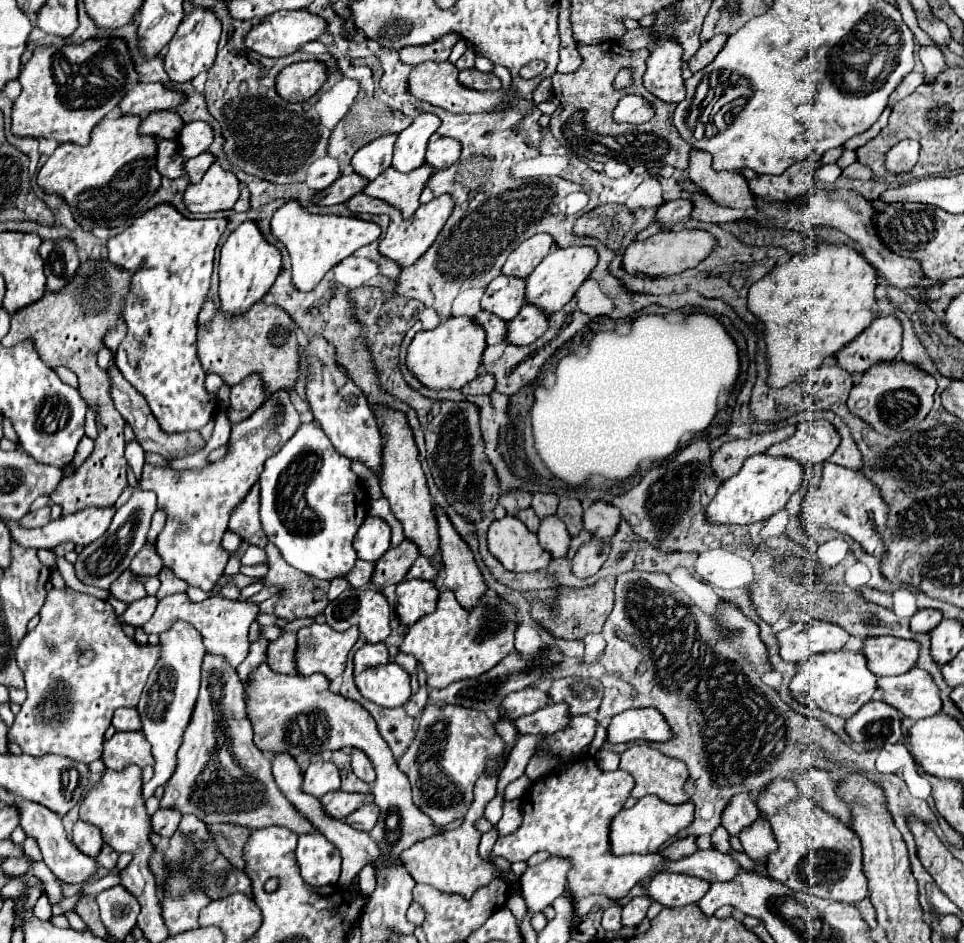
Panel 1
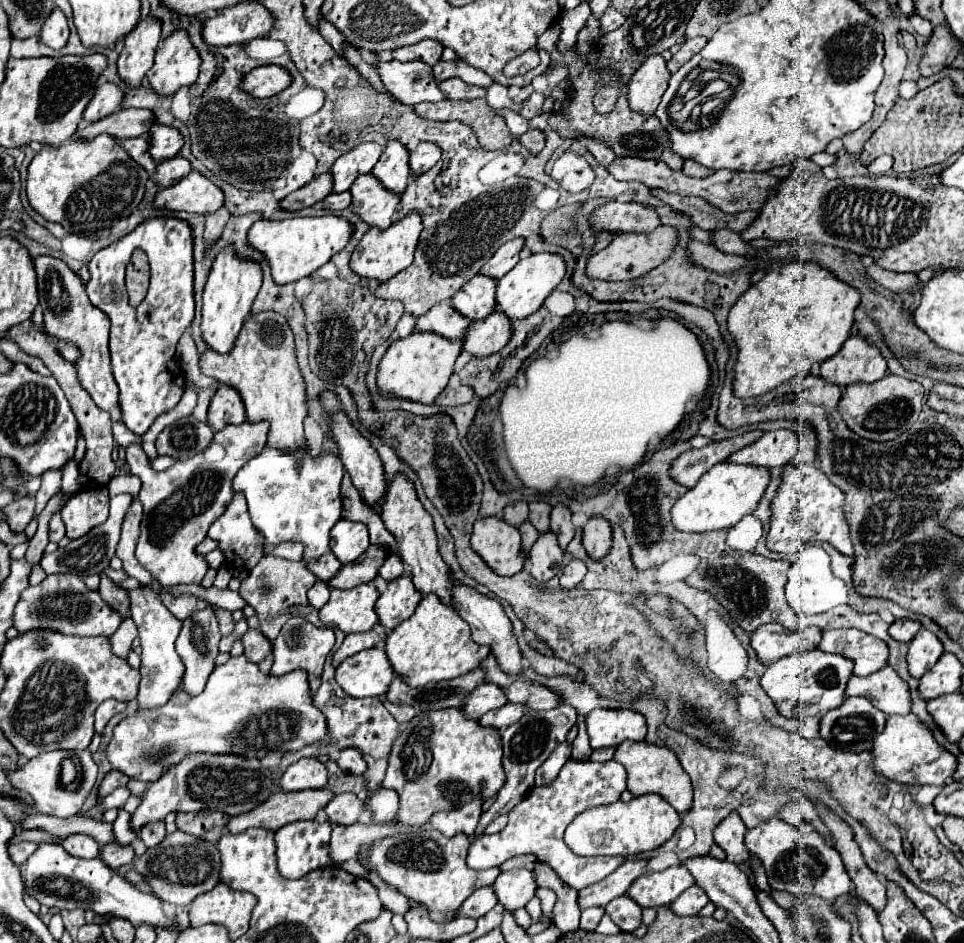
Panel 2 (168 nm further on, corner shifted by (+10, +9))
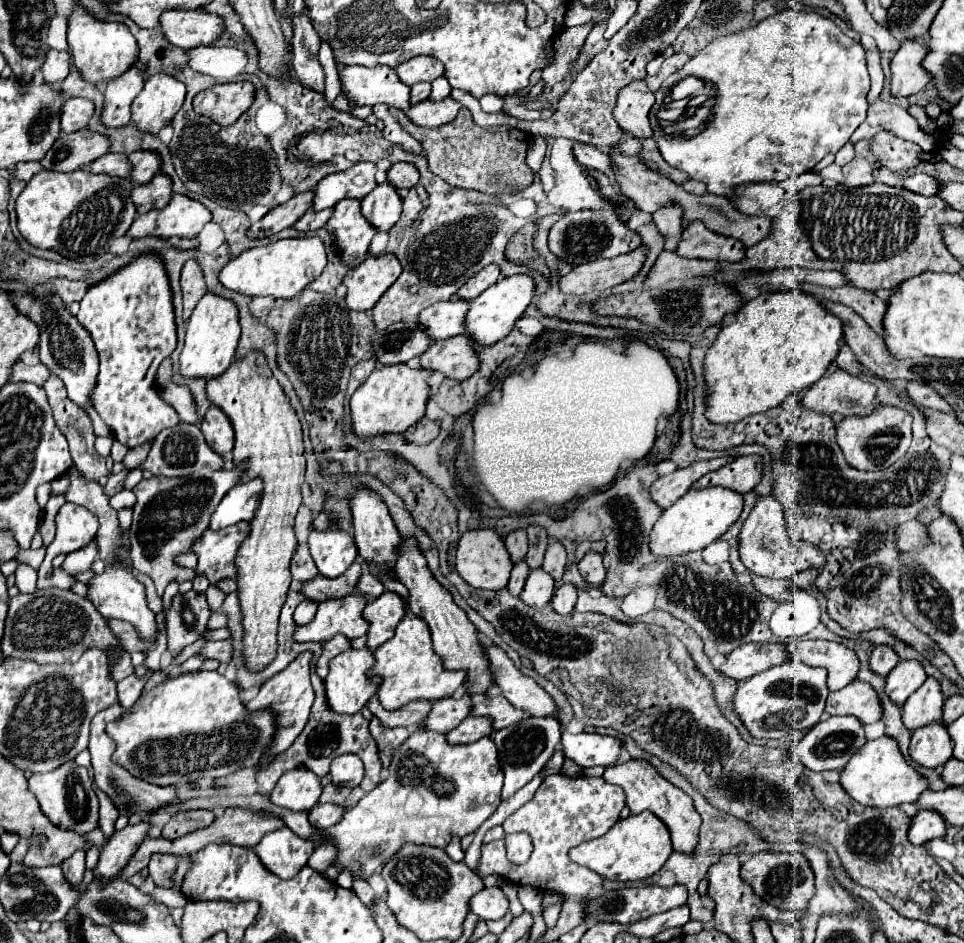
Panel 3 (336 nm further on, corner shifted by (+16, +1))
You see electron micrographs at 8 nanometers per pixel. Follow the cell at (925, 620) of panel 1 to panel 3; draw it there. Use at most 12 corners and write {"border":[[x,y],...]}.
{"border":[[876,645],[870,667],[888,675],[896,667],[898,653],[890,645]]}

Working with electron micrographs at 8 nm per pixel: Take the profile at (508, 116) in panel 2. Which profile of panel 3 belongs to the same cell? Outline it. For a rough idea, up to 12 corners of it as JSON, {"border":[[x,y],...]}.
{"border":[[533,136],[526,162],[533,172],[543,163],[547,141]]}

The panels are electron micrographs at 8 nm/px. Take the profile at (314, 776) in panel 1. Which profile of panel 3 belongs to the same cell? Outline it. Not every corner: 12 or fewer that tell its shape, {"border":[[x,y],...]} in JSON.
{"border":[[308,769],[282,775],[270,801],[292,811],[310,811],[322,793]]}

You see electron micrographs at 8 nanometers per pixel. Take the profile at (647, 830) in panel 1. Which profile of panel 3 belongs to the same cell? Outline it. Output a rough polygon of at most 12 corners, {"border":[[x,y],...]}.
{"border":[[650,811],[572,847],[604,879],[636,881],[664,865],[668,827]]}

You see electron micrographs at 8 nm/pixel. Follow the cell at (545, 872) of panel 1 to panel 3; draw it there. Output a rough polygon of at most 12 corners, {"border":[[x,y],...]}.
{"border":[[488,887],[470,899],[480,919],[502,919],[510,901],[500,887]]}

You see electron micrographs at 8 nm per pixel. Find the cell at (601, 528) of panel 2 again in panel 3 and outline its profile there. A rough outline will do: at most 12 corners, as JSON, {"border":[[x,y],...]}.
{"border":[[588,551],[578,569],[590,585],[602,585],[602,555]]}

